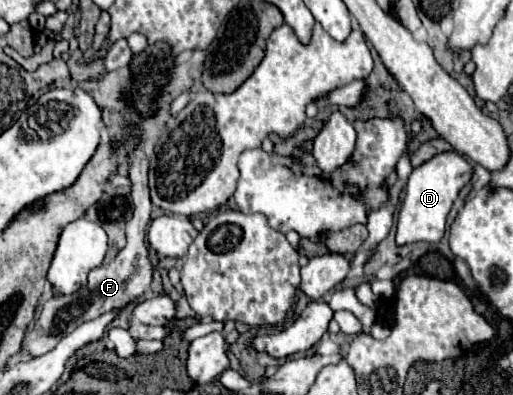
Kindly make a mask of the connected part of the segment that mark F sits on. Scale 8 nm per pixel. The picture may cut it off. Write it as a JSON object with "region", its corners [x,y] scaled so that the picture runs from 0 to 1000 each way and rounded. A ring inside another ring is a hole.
{"region":[[[261,372],[253,392],[253,453],[257,453],[257,504],[261,504],[261,549],[246,565],[246,625],[226,646],[226,656],[214,671],[187,676],[172,696],[172,722],[152,732],[136,747],[105,747],[97,762],[86,767],[82,797],[70,813],[66,833],[51,843],[47,884],[74,904],[94,889],[101,889],[121,848],[133,848],[148,828],[156,828],[168,813],[179,813],[195,803],[199,792],[211,792],[218,782],[244,777],[265,752],[281,747],[285,732],[296,722],[296,666],[292,666],[292,635],[285,615],[285,580],[292,570],[292,539],[296,539],[296,509],[292,509],[292,478],[288,478],[288,413],[281,408],[281,372]]]}

